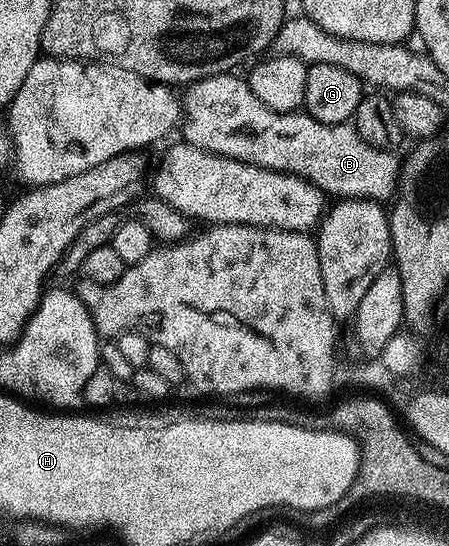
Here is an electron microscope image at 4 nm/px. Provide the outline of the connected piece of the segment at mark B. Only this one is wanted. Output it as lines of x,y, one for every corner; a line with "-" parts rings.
235,72
210,74
182,91
182,141
238,162
296,174
321,188
324,194
336,194
334,197
339,200
369,198
383,204
394,195
401,165
398,153
365,144
351,124
321,124
312,114
293,110
279,114
257,100
246,77
237,75

